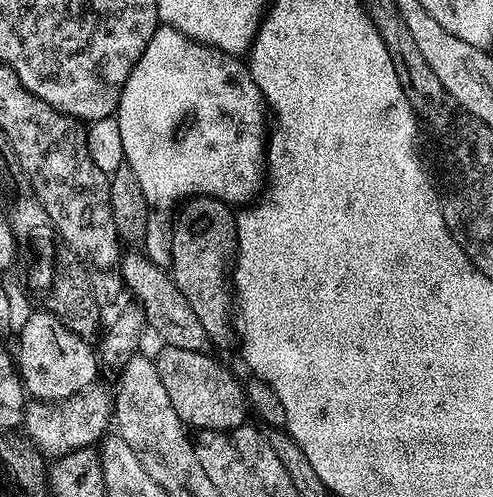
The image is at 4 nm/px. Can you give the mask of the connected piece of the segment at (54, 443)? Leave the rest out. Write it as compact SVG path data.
M100 381L92 382L84 391L64 401L29 400L24 408L22 427L29 442L47 460L53 461L83 448L91 448L109 432L115 418L116 395Z

